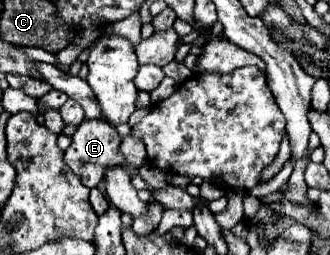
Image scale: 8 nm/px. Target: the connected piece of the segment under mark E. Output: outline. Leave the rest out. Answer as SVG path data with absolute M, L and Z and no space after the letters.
M85 118L79 124L77 132L73 134L71 146L65 150L65 164L81 178L81 182L87 188L93 188L103 180L105 168L109 168L109 164L123 164L119 144L121 144L121 138L119 138L117 130L111 128L111 124L107 124L105 120L89 120L89 118Z

